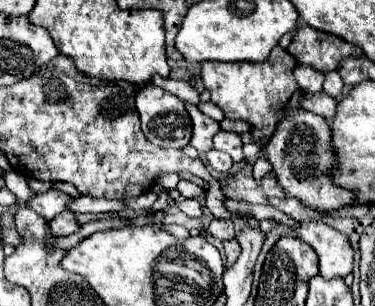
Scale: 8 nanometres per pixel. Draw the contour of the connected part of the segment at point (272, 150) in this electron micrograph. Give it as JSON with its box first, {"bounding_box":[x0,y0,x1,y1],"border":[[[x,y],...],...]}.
{"bounding_box":[266,110,354,212],"border":[[[298,110],[294,112],[294,116],[282,120],[274,130],[274,136],[270,136],[270,140],[266,142],[266,156],[272,164],[272,172],[278,178],[280,186],[300,202],[318,206],[320,212],[354,204],[354,192],[342,190],[336,184],[332,184],[330,166],[334,164],[334,154],[330,138],[330,126],[322,116]]]}

